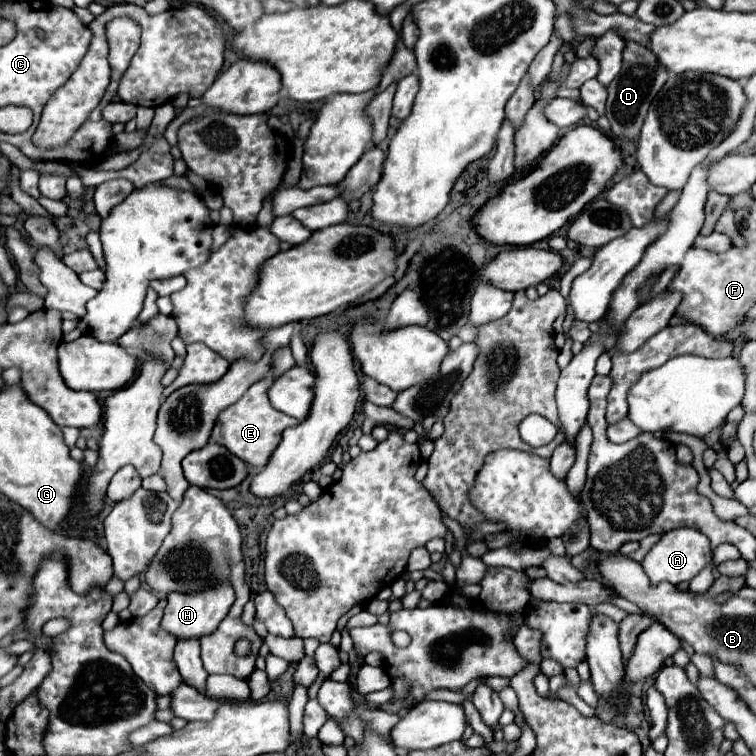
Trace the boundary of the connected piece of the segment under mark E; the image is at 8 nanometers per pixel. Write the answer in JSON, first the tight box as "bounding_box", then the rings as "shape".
{"bounding_box":[212,377,298,467],"shape":[[[270,377],[254,383],[244,395],[242,399],[238,399],[234,405],[230,405],[228,409],[222,411],[222,415],[218,415],[214,431],[212,431],[212,441],[222,443],[228,451],[232,451],[236,457],[240,457],[244,463],[248,463],[250,467],[264,467],[270,459],[270,455],[274,453],[276,445],[280,443],[280,435],[284,429],[298,425],[298,419],[274,409],[268,401],[268,387],[270,387]]]}

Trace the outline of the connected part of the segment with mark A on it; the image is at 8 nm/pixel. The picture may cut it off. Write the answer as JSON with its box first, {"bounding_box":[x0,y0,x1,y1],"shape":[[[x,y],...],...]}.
{"bounding_box":[642,527,712,585],"shape":[[[680,527],[680,529],[668,531],[648,551],[648,555],[642,561],[642,567],[652,583],[668,581],[672,585],[678,585],[682,581],[690,581],[692,577],[696,577],[710,561],[712,561],[712,547],[710,547],[710,541],[706,539],[706,535],[700,533],[698,529],[692,529],[692,527]]]}

